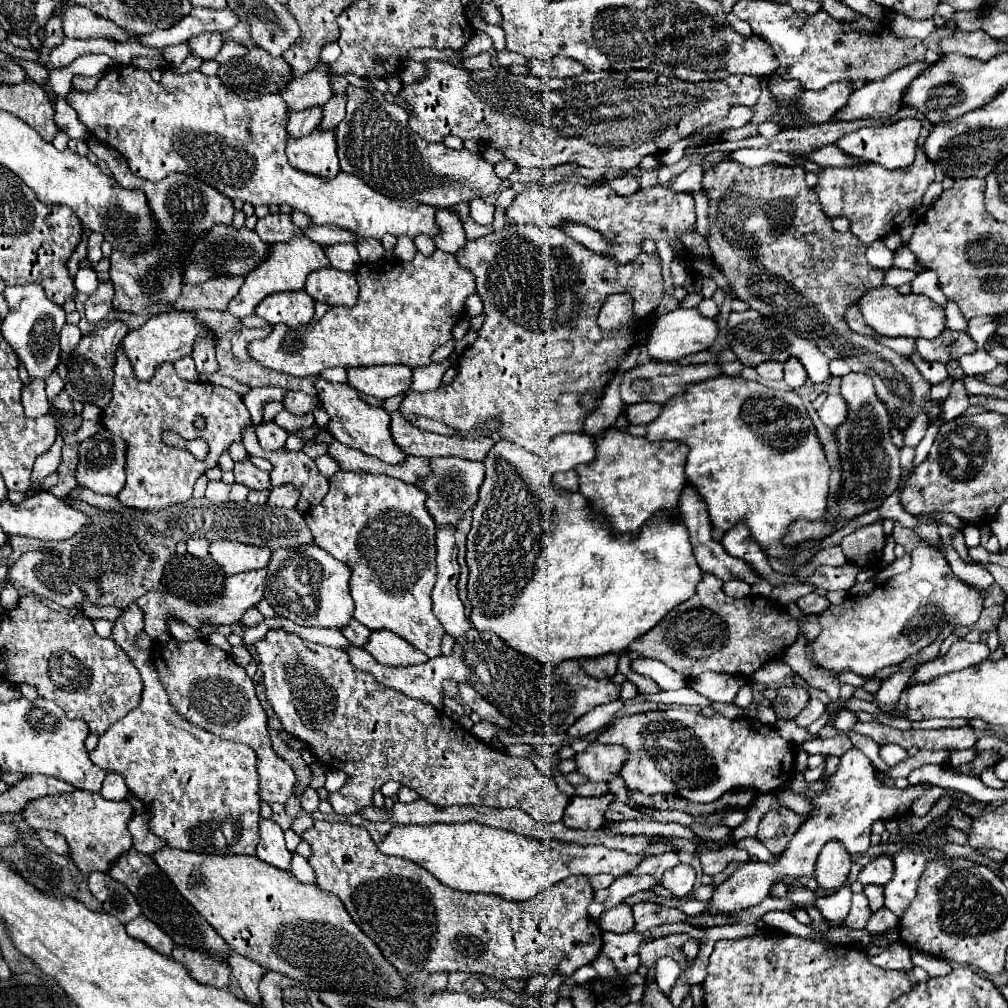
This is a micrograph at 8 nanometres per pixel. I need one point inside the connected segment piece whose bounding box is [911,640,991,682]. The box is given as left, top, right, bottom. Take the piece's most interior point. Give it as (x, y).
(962, 654)

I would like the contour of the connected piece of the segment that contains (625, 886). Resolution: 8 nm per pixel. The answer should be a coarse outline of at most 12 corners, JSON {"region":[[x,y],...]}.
{"region":[[619,876],[609,886],[601,916],[617,906],[621,898],[649,892],[659,886],[653,876]]}

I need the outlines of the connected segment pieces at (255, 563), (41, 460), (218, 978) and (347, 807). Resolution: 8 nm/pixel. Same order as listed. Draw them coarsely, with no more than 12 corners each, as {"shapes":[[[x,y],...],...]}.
{"shapes":[[[213,540],[209,556],[225,572],[267,568],[271,550]],[[61,432],[55,444],[37,458],[33,468],[33,490],[45,476],[57,472],[61,462]],[[191,948],[171,956],[199,984],[225,988],[227,964]],[[255,642],[283,730],[347,774],[337,814],[397,780],[433,806],[561,822],[531,760],[379,684],[343,650]]]}

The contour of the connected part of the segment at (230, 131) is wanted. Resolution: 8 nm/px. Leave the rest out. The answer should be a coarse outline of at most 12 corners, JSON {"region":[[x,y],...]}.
{"region":[[199,70],[65,96],[149,182],[191,174],[359,240],[435,238],[435,206],[289,166],[287,104]]}

